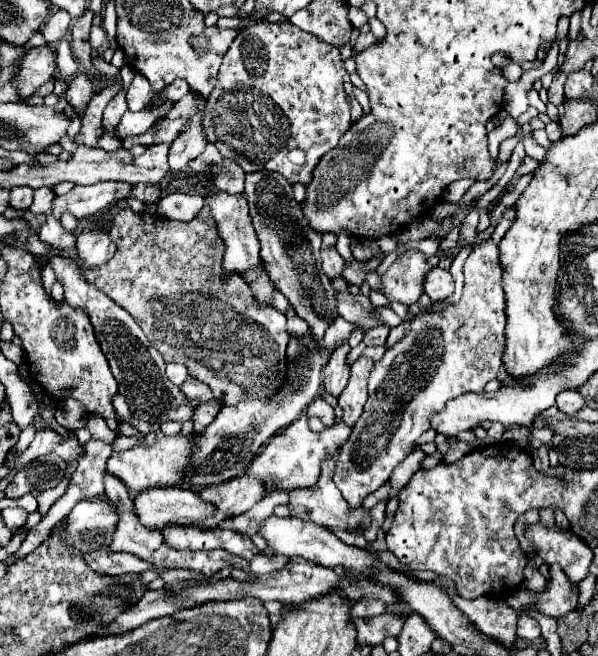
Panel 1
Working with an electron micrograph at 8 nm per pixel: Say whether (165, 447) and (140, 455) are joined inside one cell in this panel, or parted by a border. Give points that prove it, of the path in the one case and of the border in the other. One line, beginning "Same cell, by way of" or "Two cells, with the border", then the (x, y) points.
Same cell, by way of (153, 452)

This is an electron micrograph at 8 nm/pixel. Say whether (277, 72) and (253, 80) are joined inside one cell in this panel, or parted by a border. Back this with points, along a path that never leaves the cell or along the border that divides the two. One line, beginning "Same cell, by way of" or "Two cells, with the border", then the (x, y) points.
Same cell, by way of (267, 79)

